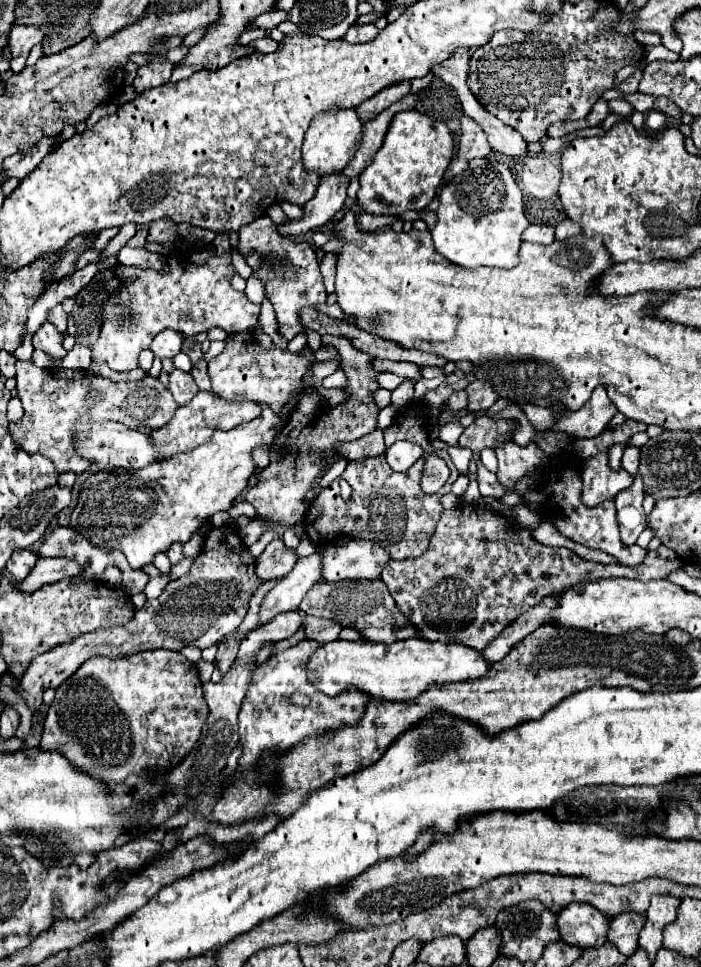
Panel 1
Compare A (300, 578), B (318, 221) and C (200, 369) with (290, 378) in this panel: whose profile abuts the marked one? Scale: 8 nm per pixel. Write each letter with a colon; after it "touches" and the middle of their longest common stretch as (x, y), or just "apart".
A: apart
B: apart
C: touches (208, 376)

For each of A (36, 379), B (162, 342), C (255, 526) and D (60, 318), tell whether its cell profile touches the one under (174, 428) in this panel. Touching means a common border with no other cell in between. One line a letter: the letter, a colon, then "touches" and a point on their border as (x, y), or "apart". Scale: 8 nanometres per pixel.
A: touches (167, 422)
B: apart
C: apart
D: apart

